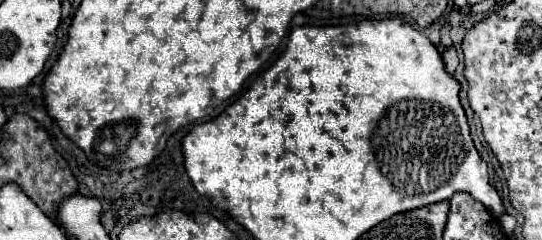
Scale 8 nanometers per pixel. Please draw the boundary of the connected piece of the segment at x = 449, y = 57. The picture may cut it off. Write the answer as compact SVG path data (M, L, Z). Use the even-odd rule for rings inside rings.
M450 46L450 48L446 48L446 50L442 52L442 60L444 60L444 68L446 68L446 72L452 76L454 70L456 70L456 66L458 66L458 56L456 56L454 46Z

